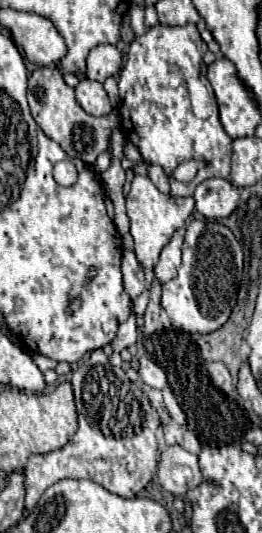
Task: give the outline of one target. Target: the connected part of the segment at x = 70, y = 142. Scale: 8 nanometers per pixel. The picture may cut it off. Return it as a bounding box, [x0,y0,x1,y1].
[28,66,118,164]

